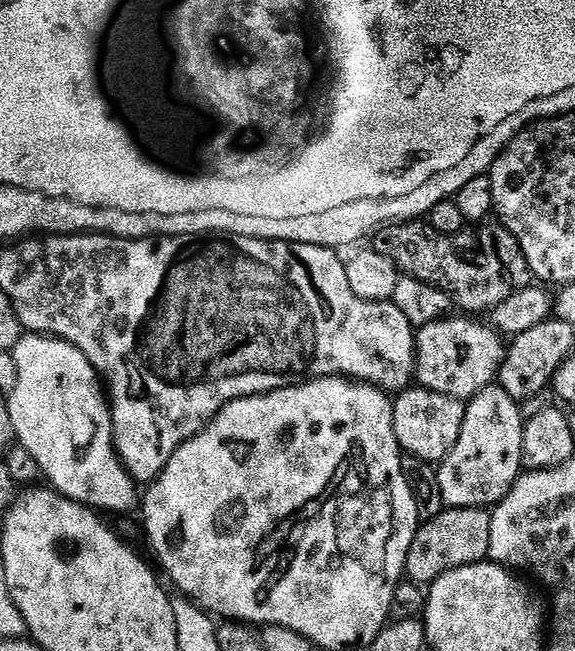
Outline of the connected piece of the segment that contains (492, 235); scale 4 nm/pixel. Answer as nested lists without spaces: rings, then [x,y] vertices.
[[[409,221],[409,222],[397,222],[391,226],[385,227],[383,229],[382,235],[384,235],[384,245],[382,245],[382,251],[385,256],[388,256],[392,259],[396,264],[396,269],[401,272],[405,276],[410,276],[414,278],[418,278],[419,281],[426,282],[430,285],[436,285],[444,292],[450,294],[453,305],[457,309],[464,309],[468,312],[468,314],[476,314],[472,312],[484,312],[484,314],[489,313],[492,309],[498,307],[502,302],[506,300],[506,298],[510,297],[512,292],[515,292],[520,289],[524,289],[529,287],[532,282],[532,275],[529,270],[529,264],[526,262],[525,255],[522,254],[521,247],[518,246],[517,239],[514,238],[512,234],[508,230],[504,228],[501,224],[493,224],[494,226],[482,226],[478,229],[478,235],[474,232],[462,232],[460,234],[444,234],[442,232],[438,232],[436,229],[424,224],[425,221]]]

